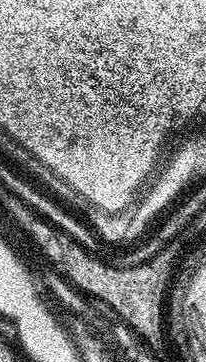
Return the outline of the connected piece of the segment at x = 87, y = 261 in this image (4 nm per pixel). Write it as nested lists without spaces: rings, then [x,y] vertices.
[[[33,210],[25,216],[29,231],[32,235],[38,237],[38,241],[41,247],[49,253],[50,261],[53,266],[63,267],[66,272],[66,276],[71,276],[72,280],[75,280],[79,287],[85,287],[89,292],[94,293],[94,297],[106,297],[110,301],[110,307],[113,314],[118,318],[122,319],[132,330],[136,333],[147,336],[147,340],[156,343],[158,336],[160,335],[160,301],[164,300],[166,295],[166,287],[173,282],[176,273],[176,264],[172,261],[174,253],[172,249],[164,248],[157,250],[150,258],[148,263],[140,263],[134,267],[116,267],[108,263],[103,263],[100,259],[95,259],[91,254],[93,253],[89,248],[81,247],[75,242],[70,236],[62,234],[61,230],[49,221],[43,214],[40,214],[37,210]]]

